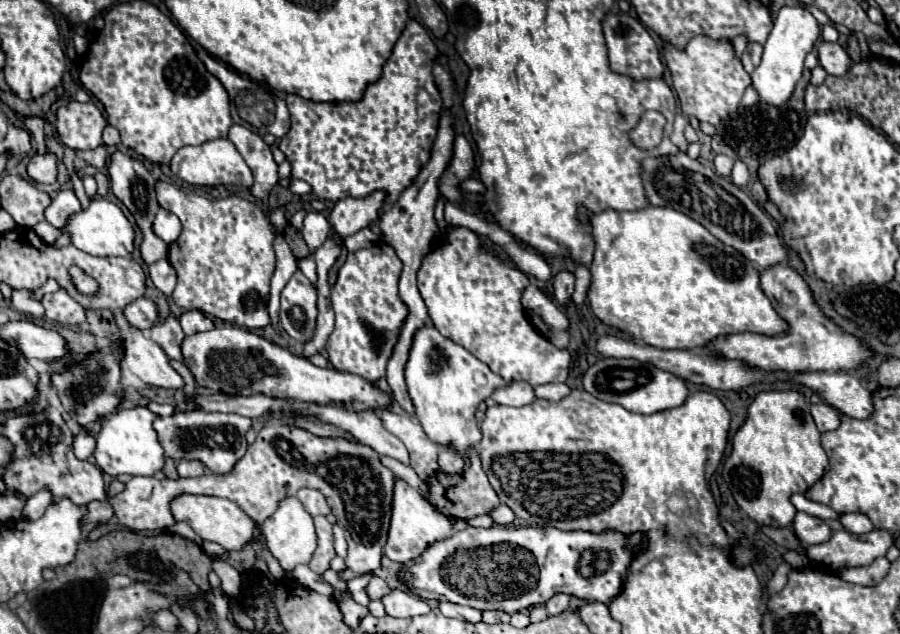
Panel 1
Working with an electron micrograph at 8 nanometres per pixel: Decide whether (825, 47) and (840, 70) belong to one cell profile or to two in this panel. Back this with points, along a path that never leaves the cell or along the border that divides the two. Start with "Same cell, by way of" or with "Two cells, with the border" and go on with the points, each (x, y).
Same cell, by way of (827, 59), (840, 64)

